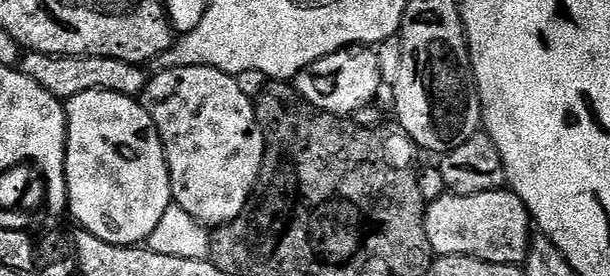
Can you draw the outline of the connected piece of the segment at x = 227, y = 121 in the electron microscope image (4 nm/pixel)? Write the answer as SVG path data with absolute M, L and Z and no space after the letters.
M192 65L161 69L145 83L143 104L153 116L165 148L174 202L206 227L225 225L245 210L246 203L257 187L265 158L265 136L257 122L254 98L248 97L237 81L240 80L232 73L224 73L206 65Z

